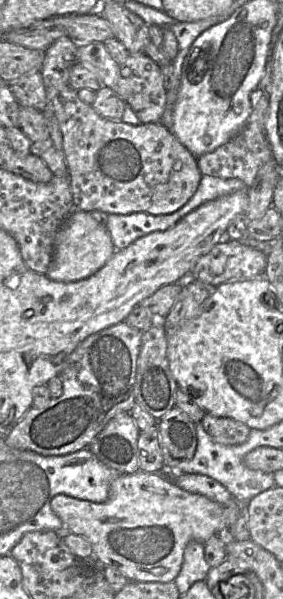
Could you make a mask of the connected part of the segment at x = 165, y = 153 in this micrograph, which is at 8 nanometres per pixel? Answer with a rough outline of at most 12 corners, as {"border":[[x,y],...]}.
{"border":[[70,84],[46,100],[75,209],[157,216],[202,180],[161,122],[104,118]]}

